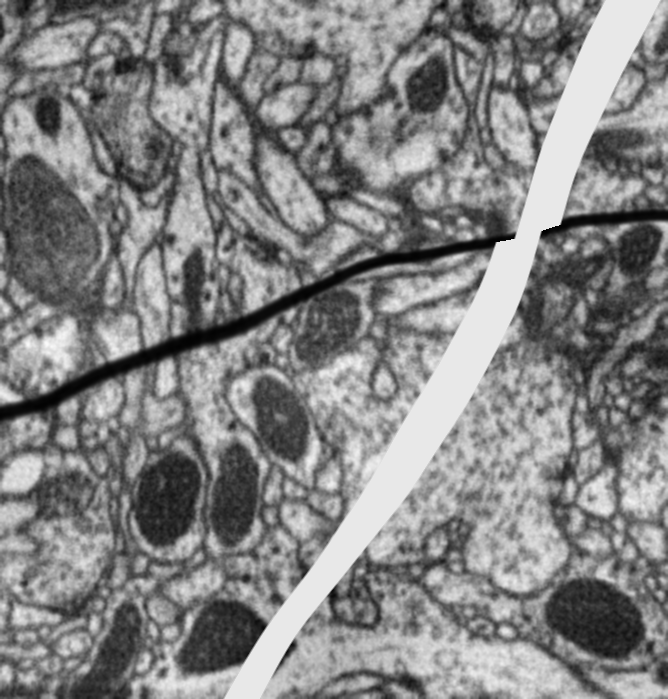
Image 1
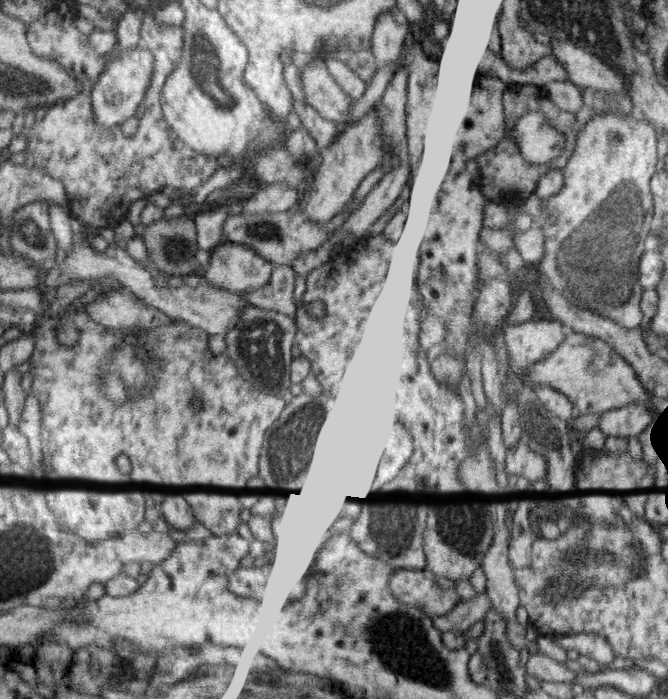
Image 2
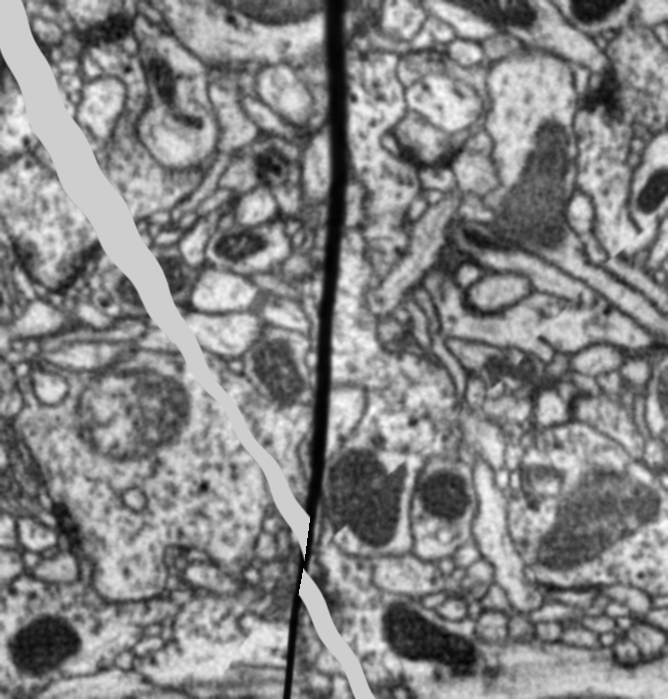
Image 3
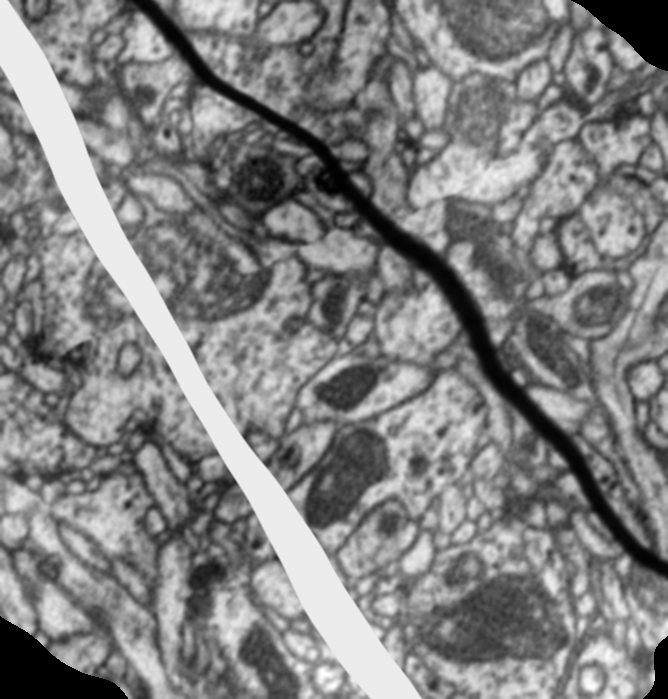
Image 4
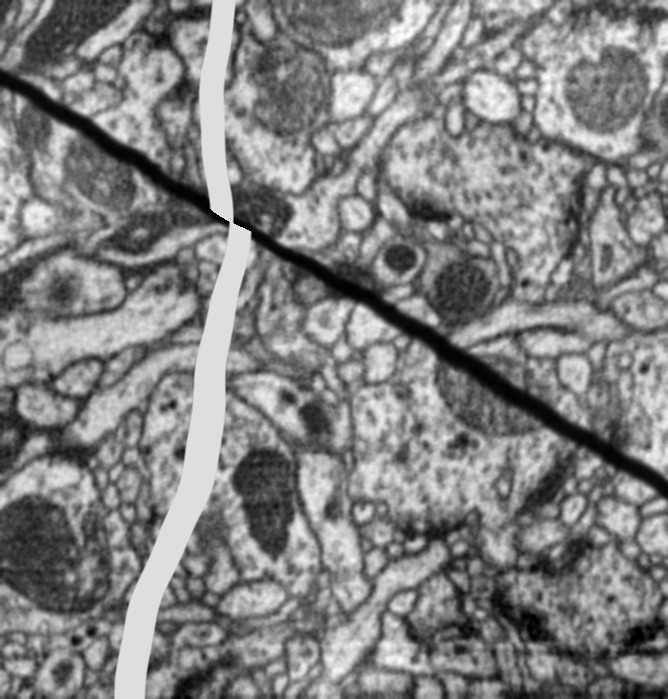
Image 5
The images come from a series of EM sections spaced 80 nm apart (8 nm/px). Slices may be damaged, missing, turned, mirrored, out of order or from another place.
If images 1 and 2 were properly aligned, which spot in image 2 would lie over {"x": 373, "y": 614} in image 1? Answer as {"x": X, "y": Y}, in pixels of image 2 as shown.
{"x": 236, "y": 585}

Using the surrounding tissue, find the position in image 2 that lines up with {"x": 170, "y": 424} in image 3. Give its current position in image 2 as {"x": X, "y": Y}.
{"x": 165, "y": 393}

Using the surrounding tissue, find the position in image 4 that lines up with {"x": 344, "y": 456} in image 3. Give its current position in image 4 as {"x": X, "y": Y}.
{"x": 358, "y": 431}

